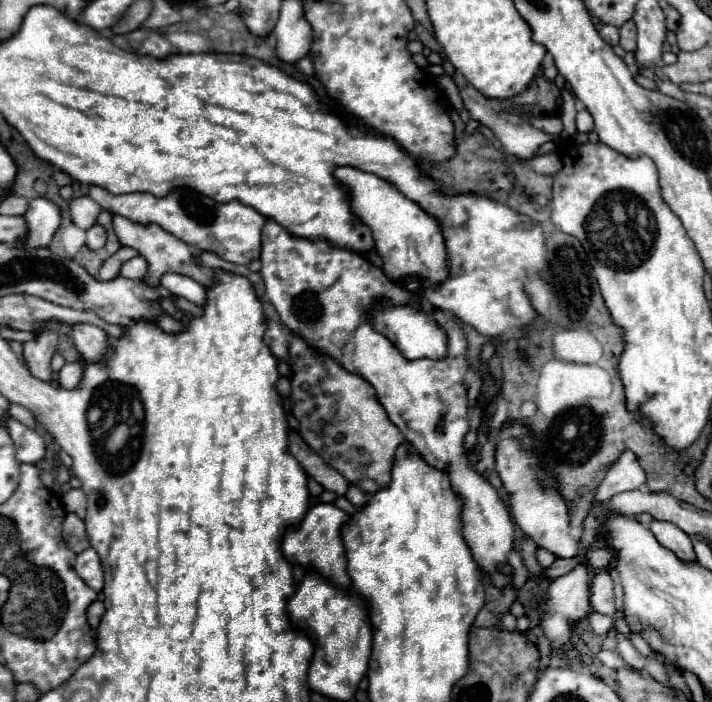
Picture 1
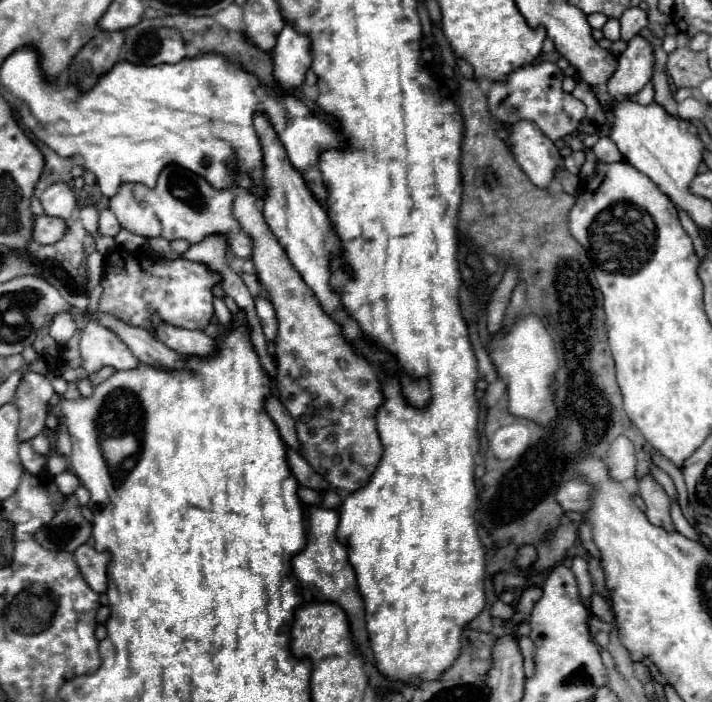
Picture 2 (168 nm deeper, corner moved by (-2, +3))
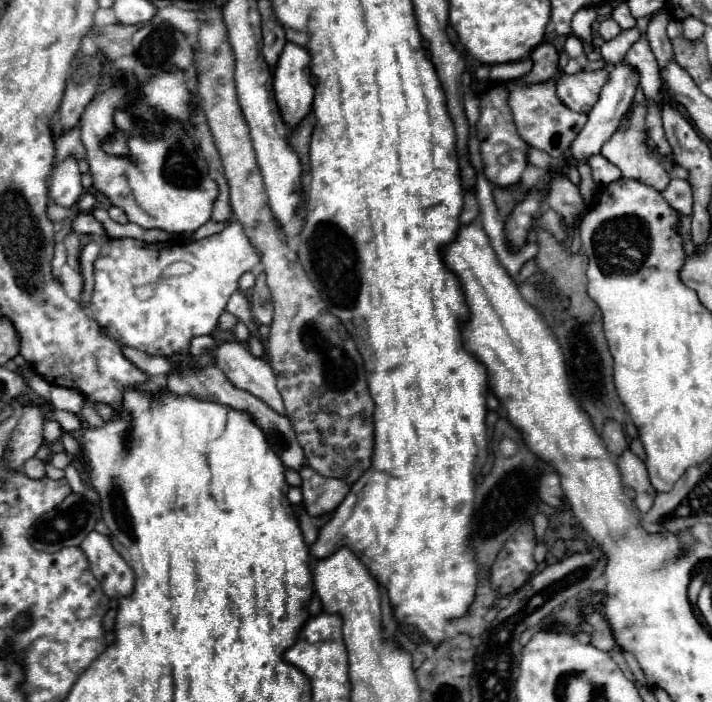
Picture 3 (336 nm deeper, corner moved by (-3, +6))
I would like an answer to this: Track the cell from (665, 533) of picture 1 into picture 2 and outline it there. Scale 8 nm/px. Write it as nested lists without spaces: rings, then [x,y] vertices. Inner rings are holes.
[[[649,474],[641,476],[637,480],[637,484],[639,484],[639,494],[647,506],[645,514],[647,514],[649,522],[655,526],[661,526],[665,530],[675,530],[671,516],[669,516],[669,496],[661,488],[661,484]]]

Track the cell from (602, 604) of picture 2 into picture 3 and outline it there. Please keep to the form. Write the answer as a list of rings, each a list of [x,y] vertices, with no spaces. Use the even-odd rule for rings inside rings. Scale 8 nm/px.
[[[592,611],[588,615],[588,623],[592,623],[594,627],[594,633],[592,633],[592,645],[602,649],[602,651],[612,651],[612,649],[618,649],[614,637],[612,637],[612,631],[610,631],[610,625],[608,621],[598,613],[598,611]]]

